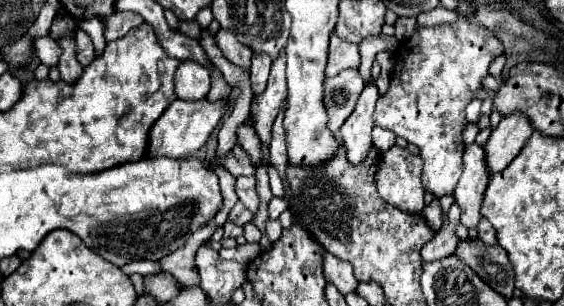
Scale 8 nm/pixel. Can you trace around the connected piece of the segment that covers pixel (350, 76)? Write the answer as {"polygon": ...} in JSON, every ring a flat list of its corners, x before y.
{"polygon":[[346,69,324,81,324,107,328,113,328,129,336,135,342,123,354,111,358,93,364,89,364,79,358,69]]}

